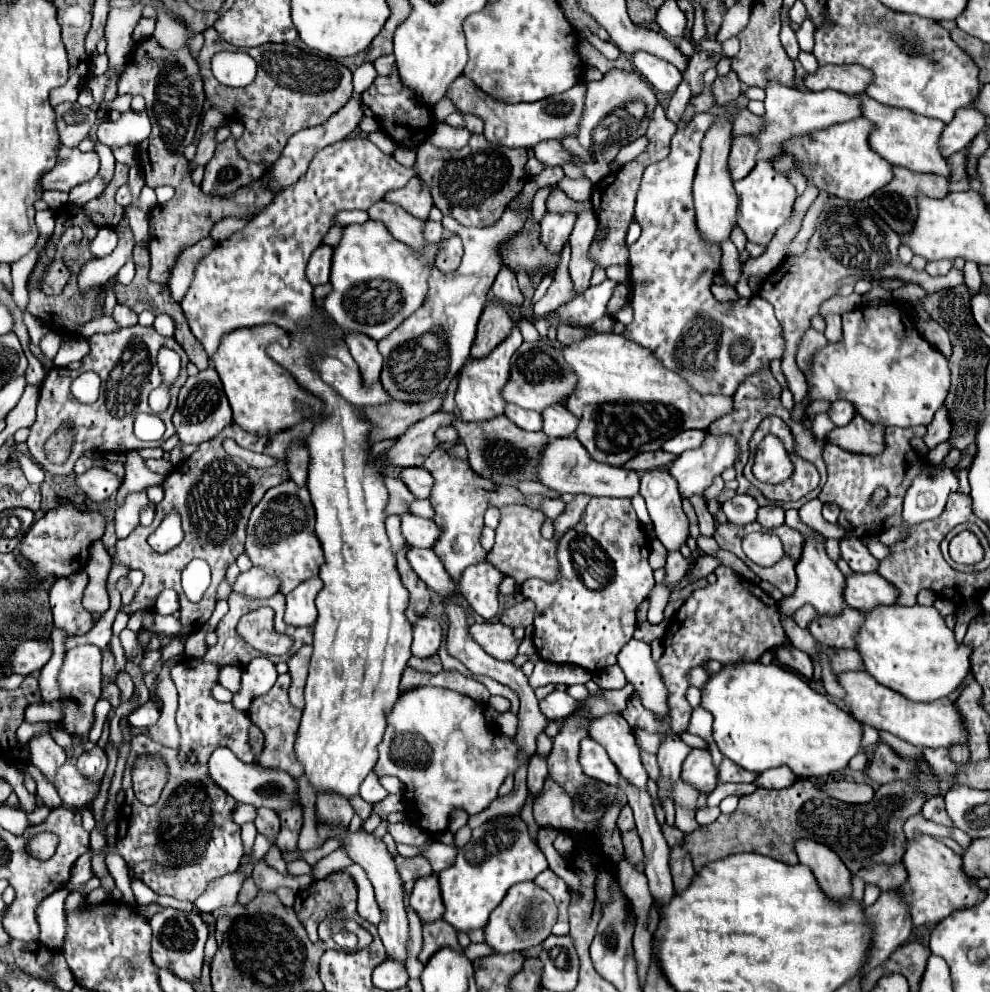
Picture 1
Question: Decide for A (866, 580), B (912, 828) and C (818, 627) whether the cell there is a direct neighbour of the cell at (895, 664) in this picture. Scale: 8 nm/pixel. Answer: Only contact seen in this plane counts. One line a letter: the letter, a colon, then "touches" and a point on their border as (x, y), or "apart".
A: touches (881, 605)
B: apart
C: touches (859, 630)

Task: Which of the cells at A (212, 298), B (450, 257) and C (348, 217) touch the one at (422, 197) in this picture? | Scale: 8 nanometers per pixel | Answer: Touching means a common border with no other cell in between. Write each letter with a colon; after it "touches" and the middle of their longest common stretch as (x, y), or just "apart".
A: touches (400, 187)
B: apart
C: apart

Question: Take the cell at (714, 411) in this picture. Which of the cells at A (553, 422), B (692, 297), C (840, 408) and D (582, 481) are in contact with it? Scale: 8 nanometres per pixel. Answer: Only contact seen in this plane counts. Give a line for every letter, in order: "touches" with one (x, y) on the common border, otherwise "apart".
A: touches (572, 414)
B: touches (672, 369)
C: apart
D: touches (594, 458)

